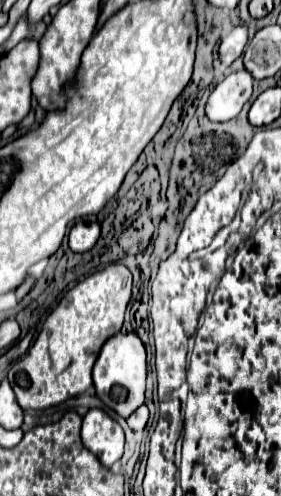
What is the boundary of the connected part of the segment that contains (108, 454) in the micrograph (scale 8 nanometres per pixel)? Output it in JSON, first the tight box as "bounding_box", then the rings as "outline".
{"bounding_box":[82,408,124,468],"outline":[[[92,408],[82,422],[82,442],[106,468],[110,468],[122,458],[124,432],[104,410]]]}

